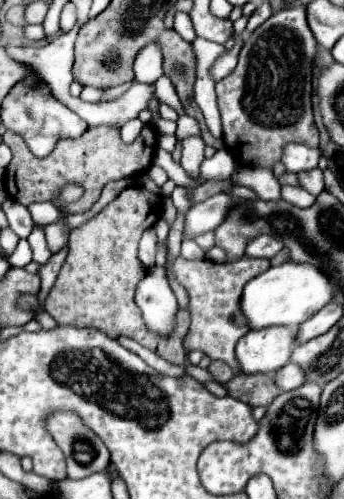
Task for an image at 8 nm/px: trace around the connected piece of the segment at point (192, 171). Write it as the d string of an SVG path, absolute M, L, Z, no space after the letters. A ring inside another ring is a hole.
M185 138L181 142L181 166L191 180L199 178L199 166L203 162L203 140L201 138Z

